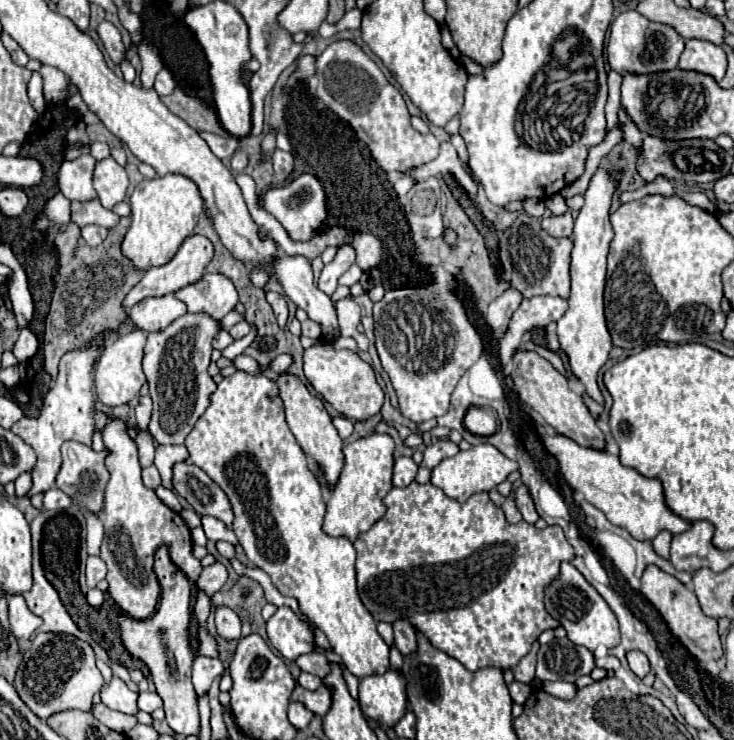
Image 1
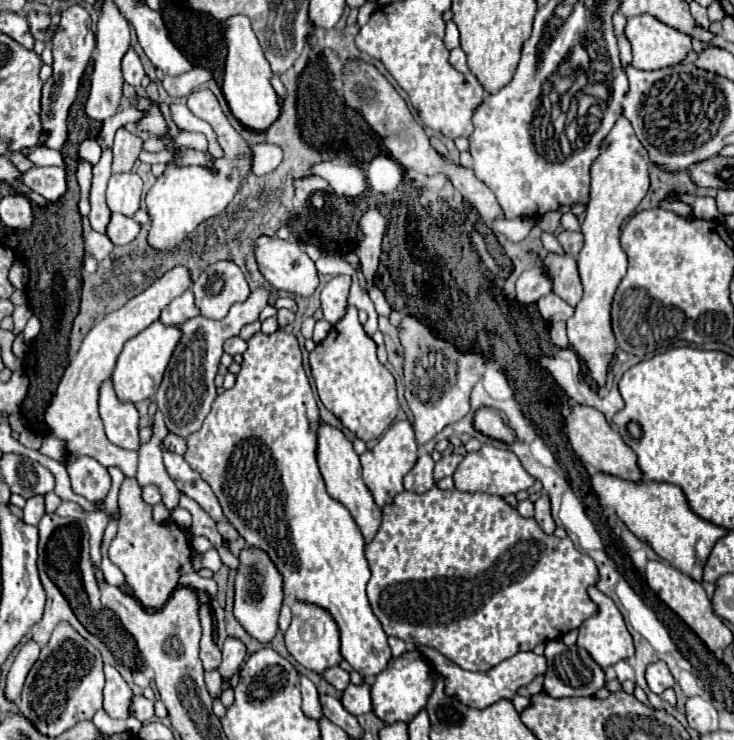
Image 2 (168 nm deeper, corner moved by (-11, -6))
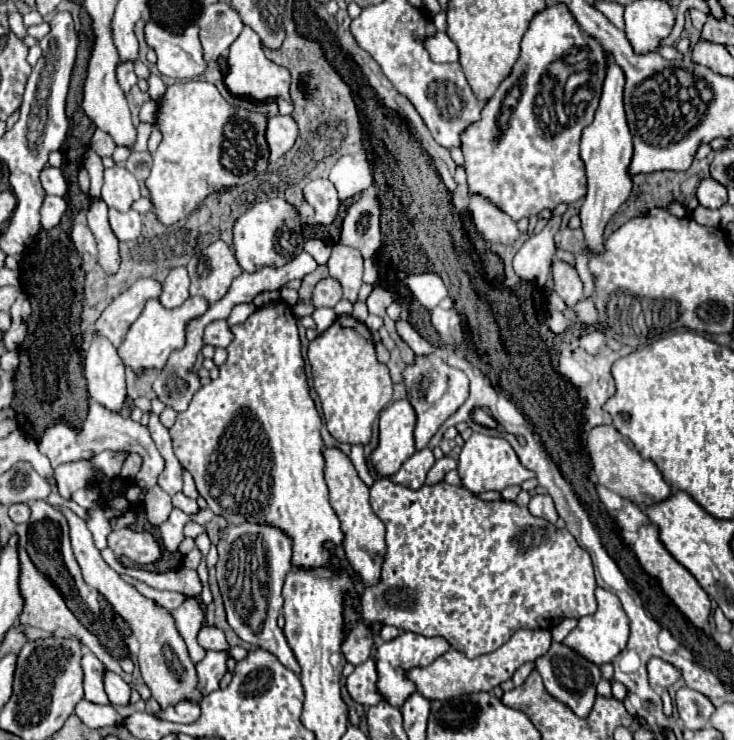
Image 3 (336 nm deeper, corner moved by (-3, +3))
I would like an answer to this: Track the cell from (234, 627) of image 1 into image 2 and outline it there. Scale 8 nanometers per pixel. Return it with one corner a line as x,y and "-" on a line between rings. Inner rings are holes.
227,636
221,652
223,652
223,662
219,666
219,672
223,678
231,678
239,670
239,666
243,664
243,660
247,656
247,648
239,638

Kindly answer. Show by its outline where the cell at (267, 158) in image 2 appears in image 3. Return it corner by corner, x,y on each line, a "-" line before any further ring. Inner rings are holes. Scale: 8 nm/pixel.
275,115
269,119
267,125
267,143
271,149
271,163
277,161
279,157
283,157
295,143
299,135
299,127
293,121
293,117
283,117
283,115

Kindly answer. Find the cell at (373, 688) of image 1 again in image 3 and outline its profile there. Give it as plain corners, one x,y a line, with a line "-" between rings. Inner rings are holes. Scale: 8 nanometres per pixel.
403,631
403,635
385,641
379,645
377,649
377,673
379,673
379,681
377,681
377,689
381,695
385,695
385,699
395,705
401,707
405,703
405,699
415,693
415,685
411,685
411,681
407,681
405,673
411,667
423,667
429,665
431,661
435,661
437,657
441,657
443,653
447,653
451,649
451,645
443,639
443,637
425,637
425,635
417,635
411,631

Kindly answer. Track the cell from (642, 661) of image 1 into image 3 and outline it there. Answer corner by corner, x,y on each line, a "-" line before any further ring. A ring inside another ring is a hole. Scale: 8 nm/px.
653,657
647,663
647,669
649,669
649,683
651,683
651,687
657,687
657,685
669,687
681,677
681,671
675,665
671,665
671,663
667,663
667,661
659,659
659,657

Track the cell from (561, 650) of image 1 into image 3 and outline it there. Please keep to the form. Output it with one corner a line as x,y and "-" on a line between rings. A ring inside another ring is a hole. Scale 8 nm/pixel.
553,643
545,655
535,659
535,669
541,673
543,683
553,699
567,705
577,717
585,719
591,713
591,707
597,697
595,687
601,681
601,671
597,665
591,665
587,659
579,657
579,653
575,653
573,649
567,649
567,645

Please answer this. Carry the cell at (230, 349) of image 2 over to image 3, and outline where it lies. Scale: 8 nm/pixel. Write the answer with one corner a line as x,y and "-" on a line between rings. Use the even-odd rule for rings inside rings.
225,319
211,321
211,323
205,327
203,343
205,343
205,345
213,345
213,347
227,347
227,345
231,343
231,331
229,331
227,321
225,321

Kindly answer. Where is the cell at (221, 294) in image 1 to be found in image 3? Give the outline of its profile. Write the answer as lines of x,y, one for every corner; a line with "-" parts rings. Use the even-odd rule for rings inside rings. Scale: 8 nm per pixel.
221,239
195,253
187,271
191,277
191,295
207,297
211,303
219,301
229,291
231,281
241,275
231,247

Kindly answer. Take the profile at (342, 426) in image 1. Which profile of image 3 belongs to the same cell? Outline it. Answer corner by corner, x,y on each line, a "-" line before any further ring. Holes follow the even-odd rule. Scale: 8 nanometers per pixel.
353,445
353,447
351,447
351,461
353,461
355,469
357,469
359,479
361,479
367,487
371,487
371,485
373,485
373,477
369,475
369,469
367,469
367,463
365,463
365,455
363,455
363,447
359,447
359,445

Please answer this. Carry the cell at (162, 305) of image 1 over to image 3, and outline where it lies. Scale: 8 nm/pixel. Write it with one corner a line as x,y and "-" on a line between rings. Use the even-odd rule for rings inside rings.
175,267
169,271
161,287
159,301
167,307
179,307
189,297
189,275
185,267

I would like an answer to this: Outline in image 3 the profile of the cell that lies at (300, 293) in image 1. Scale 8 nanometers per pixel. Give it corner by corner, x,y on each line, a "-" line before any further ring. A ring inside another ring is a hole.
275,197
269,201
253,203
235,223
233,223
233,249
237,263
243,271
255,273
265,265
285,265
303,251
303,229
299,221
299,211
289,201

